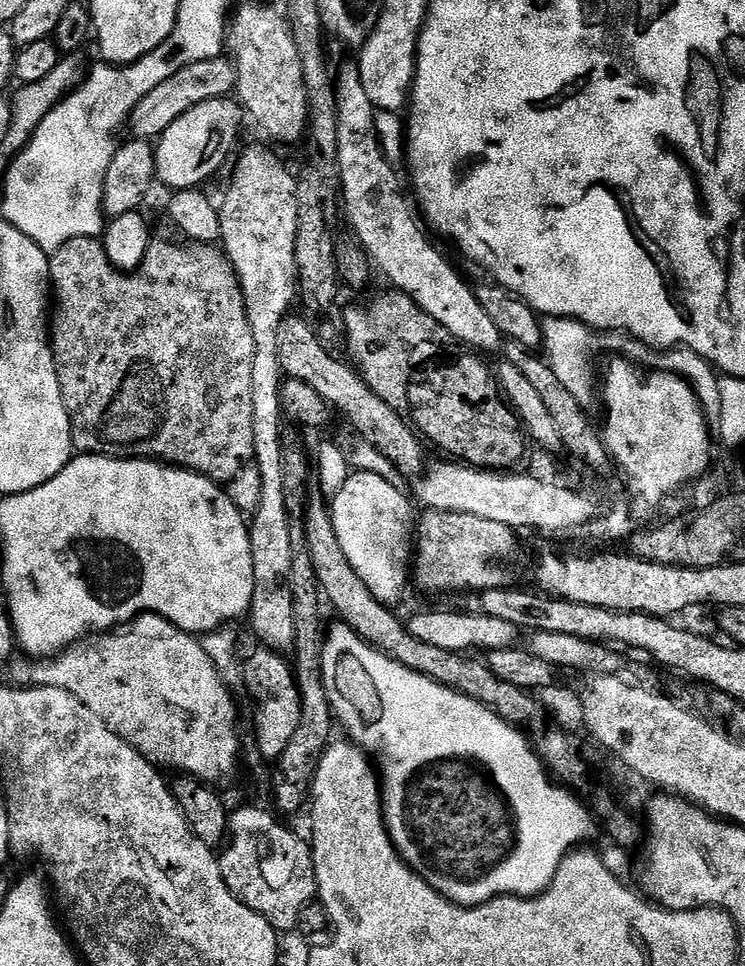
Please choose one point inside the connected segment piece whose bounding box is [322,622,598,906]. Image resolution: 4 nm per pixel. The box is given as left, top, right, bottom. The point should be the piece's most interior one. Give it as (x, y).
(469, 805)

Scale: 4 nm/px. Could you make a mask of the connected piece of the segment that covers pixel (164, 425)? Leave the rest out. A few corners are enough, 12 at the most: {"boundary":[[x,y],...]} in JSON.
{"boundary":[[50,256],[72,447],[230,482],[254,330],[231,261]]}

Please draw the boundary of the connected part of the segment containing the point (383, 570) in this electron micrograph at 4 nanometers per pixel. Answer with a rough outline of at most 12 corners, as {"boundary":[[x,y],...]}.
{"boundary":[[376,472],[331,497],[334,534],[370,594],[396,606],[412,504]]}

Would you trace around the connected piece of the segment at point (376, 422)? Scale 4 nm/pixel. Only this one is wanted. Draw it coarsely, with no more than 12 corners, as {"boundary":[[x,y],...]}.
{"boundary":[[297,314],[280,328],[284,376],[314,386],[404,476],[425,471],[413,425],[335,360]]}

